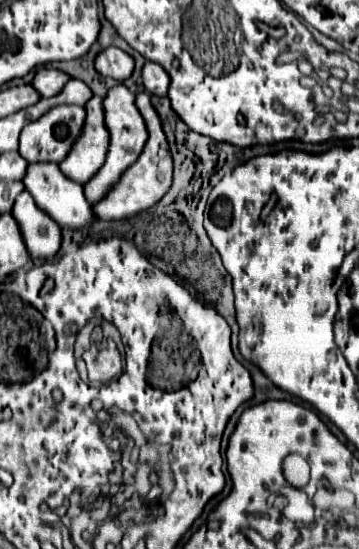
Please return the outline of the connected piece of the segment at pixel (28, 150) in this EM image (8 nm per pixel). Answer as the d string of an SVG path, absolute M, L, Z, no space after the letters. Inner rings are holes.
M60 105L42 115L36 123L28 123L20 135L20 155L28 163L60 163L66 159L68 151L76 143L84 127L84 107L76 105Z

